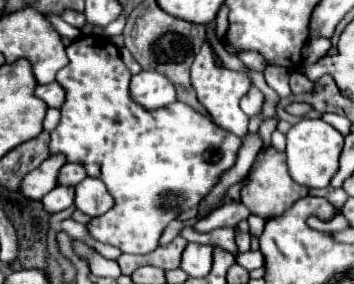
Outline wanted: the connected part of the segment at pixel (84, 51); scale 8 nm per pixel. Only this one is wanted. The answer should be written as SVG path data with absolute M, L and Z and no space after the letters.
M83 35L66 48L66 54L70 64L56 74L56 82L66 90L66 102L60 108L60 124L50 134L50 154L64 154L66 162L82 164L86 174L100 178L114 198L114 206L106 214L96 216L86 224L90 236L102 244L112 244L126 254L150 254L156 250L164 228L182 212L194 208L214 186L218 174L234 164L240 138L220 130L208 116L198 114L182 102L174 102L172 106L154 112L136 106L128 96L130 70L120 60L118 48L104 36Z

